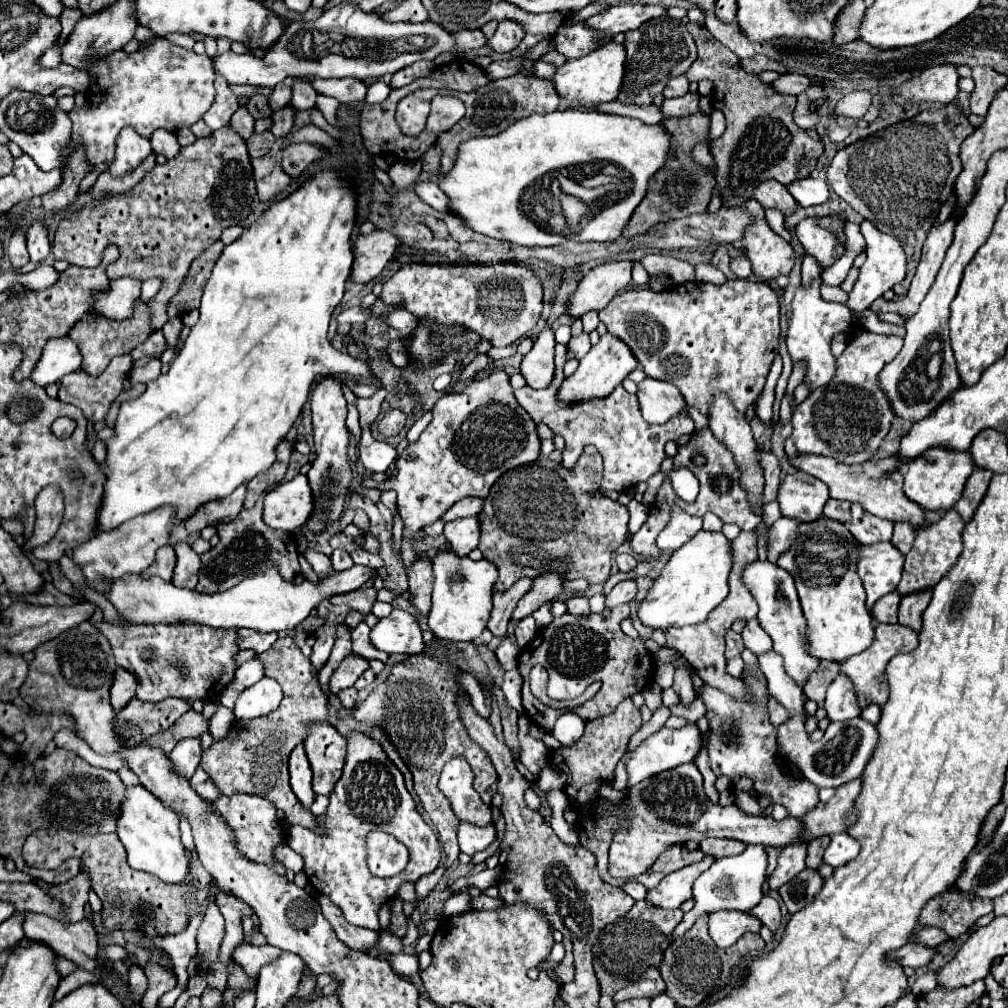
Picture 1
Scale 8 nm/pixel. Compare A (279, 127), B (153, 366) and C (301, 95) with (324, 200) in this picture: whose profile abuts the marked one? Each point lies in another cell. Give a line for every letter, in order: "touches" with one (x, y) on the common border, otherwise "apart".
A: apart
B: touches (153, 379)
C: apart

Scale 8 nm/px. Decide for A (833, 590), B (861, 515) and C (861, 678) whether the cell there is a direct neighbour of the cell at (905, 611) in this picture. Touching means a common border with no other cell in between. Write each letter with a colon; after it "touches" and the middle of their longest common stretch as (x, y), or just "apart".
A: apart
B: apart
C: touches (907, 627)

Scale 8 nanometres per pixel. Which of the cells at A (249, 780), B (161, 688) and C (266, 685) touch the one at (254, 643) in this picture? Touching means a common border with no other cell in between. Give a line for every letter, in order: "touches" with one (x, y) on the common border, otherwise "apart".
A: touches (270, 647)
B: touches (236, 640)
C: apart

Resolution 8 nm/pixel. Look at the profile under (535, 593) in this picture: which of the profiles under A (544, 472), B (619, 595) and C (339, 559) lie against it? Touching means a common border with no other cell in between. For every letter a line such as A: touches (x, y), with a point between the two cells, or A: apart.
A: touches (547, 571)
B: apart
C: apart

